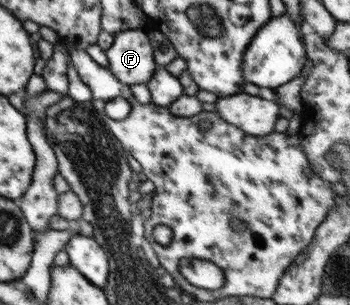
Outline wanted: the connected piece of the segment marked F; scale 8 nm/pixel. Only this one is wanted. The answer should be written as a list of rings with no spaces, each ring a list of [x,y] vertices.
[[[144,28],[114,34],[114,43],[106,54],[110,63],[107,68],[128,86],[146,84],[159,67]]]

